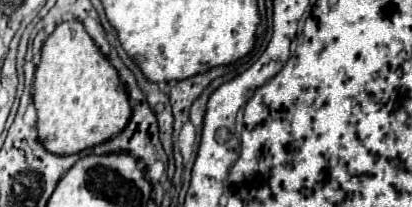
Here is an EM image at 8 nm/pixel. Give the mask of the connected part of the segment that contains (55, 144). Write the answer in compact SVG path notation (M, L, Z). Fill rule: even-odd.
M77 20L63 22L45 40L41 64L35 70L33 102L37 108L39 142L45 150L61 156L77 154L109 140L113 134L119 134L131 118L129 96L117 70Z

